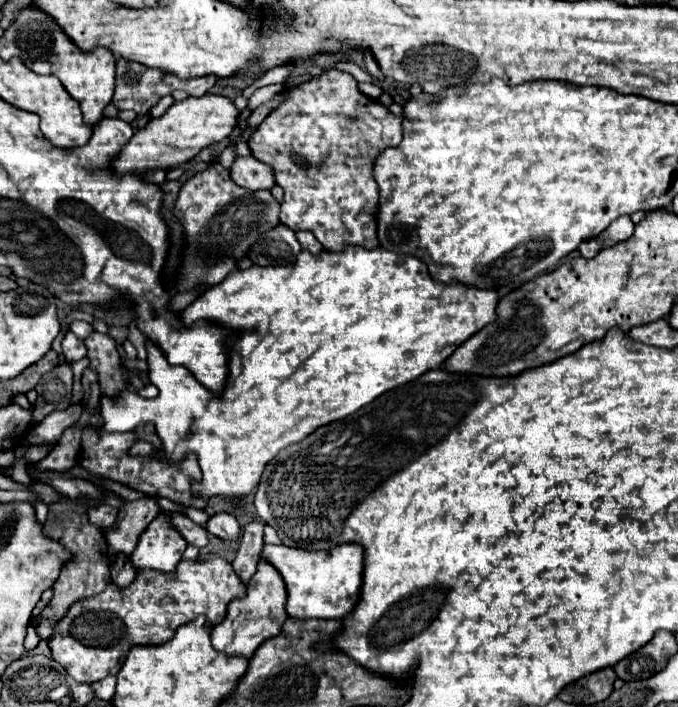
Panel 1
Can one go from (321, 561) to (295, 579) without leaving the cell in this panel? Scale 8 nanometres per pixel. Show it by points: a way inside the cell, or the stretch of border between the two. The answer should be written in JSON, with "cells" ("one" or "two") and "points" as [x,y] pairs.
{"cells":"one","points":[[311,572]]}

